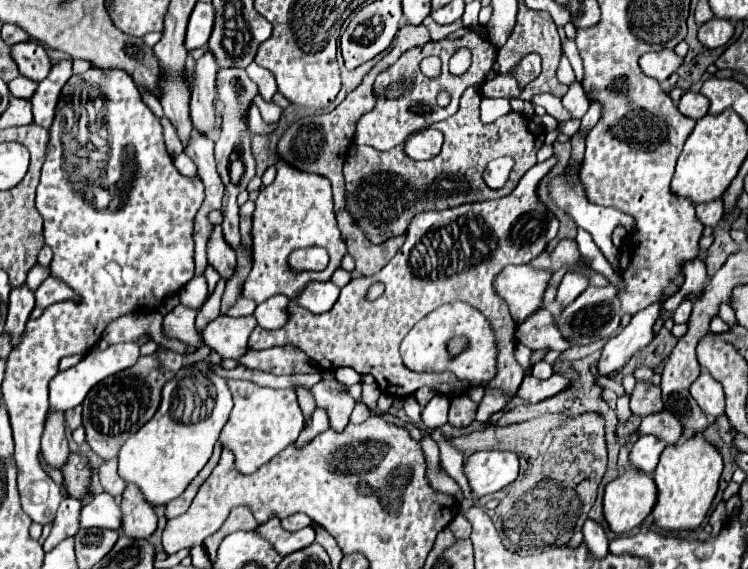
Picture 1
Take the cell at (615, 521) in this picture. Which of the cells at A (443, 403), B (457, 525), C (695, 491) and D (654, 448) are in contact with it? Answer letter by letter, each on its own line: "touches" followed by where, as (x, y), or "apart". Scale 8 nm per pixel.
A: apart
B: apart
C: touches (655, 493)
D: touches (639, 471)

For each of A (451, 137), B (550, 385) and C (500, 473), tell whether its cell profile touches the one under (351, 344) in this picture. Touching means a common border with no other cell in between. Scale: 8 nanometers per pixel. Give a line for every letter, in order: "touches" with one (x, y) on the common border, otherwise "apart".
A: touches (430, 210)
B: touches (520, 384)
C: apart

